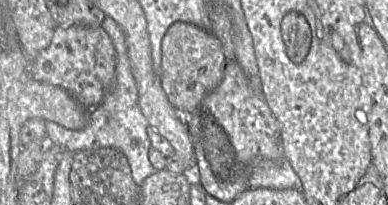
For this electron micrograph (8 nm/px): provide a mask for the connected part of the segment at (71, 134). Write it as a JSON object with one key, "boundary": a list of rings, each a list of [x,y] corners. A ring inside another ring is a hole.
{"boundary":[[[110,16],[105,17],[101,26],[110,36],[116,51],[116,68],[112,87],[105,95],[102,103],[90,110],[88,122],[84,128],[69,129],[53,121],[45,121],[47,141],[48,144],[73,154],[89,149],[116,149],[126,156],[132,178],[140,186],[147,177],[156,171],[148,158],[151,147],[147,134],[149,123],[139,106],[138,90],[131,71],[125,34],[120,25]]]}

